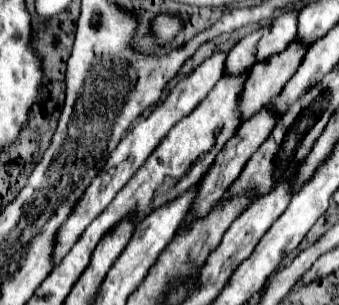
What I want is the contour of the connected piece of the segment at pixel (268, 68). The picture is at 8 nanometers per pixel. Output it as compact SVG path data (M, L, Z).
M292 40L284 52L274 54L252 68L248 84L244 86L244 120L248 120L260 104L268 104L268 100L274 100L274 96L282 92L284 84L296 74L306 52L306 44Z

